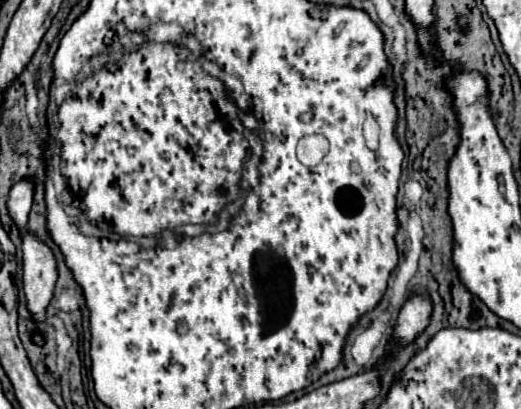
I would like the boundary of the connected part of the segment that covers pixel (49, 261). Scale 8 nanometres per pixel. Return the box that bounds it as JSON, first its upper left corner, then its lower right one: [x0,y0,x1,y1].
[23,232,57,322]

